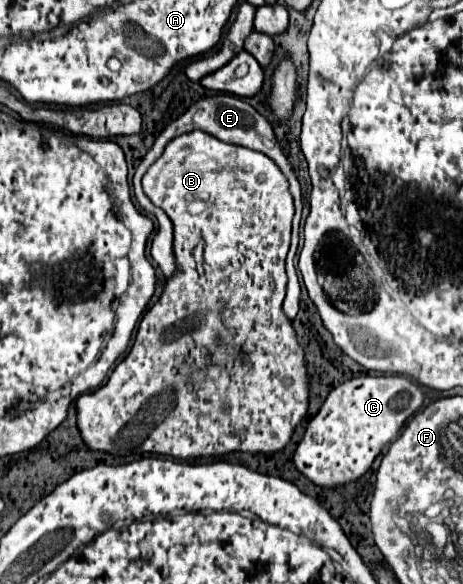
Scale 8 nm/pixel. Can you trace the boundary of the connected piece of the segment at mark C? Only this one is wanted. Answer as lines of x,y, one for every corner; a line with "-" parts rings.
407,376
351,378
333,388
317,416
311,418
293,454
293,464
305,478
321,488
333,490
357,482
369,472
381,450
397,438
407,418
413,416
421,404
421,388

